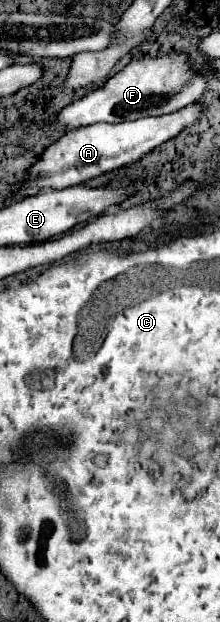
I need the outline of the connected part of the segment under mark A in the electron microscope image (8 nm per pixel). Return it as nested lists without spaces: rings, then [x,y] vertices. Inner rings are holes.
[[[195,102],[191,106],[185,106],[183,110],[177,110],[173,114],[165,114],[165,116],[139,118],[139,120],[121,122],[121,124],[91,124],[87,128],[71,130],[43,152],[39,162],[31,168],[31,176],[23,184],[21,194],[35,196],[45,188],[53,188],[53,190],[71,188],[71,186],[77,186],[103,172],[131,164],[135,160],[139,160],[143,154],[157,148],[159,144],[175,138],[175,134],[179,134],[179,130],[185,130],[187,126],[191,126],[191,122],[195,122],[195,118],[199,118],[199,110],[203,110],[203,104]]]

